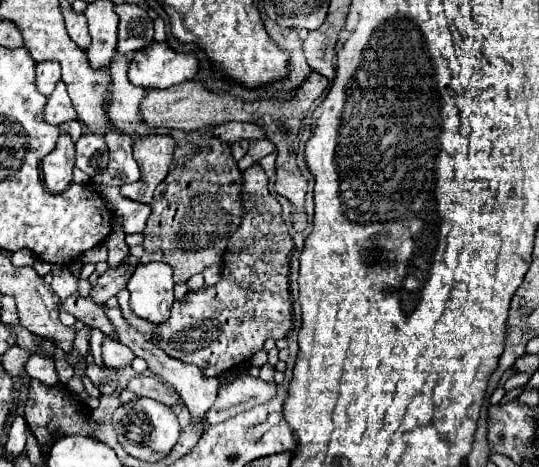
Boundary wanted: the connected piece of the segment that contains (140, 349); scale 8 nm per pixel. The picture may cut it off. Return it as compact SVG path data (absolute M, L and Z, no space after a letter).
M103 306L105 312L107 312L107 318L111 320L111 324L117 328L117 334L119 334L119 342L125 344L127 348L131 348L131 352L137 356L137 358L143 358L147 364L149 364L149 370L157 376L161 376L165 382L169 382L183 398L183 404L187 406L189 414L191 414L191 422L193 424L201 424L207 410L213 406L215 398L217 398L217 390L219 390L219 380L217 378L207 378L199 368L191 366L191 364L185 364L181 360L173 360L171 356L165 356L165 352L161 352L161 348L157 348L151 340L147 340L139 330L135 330L125 318L123 318L123 312L121 308L108 308Z

